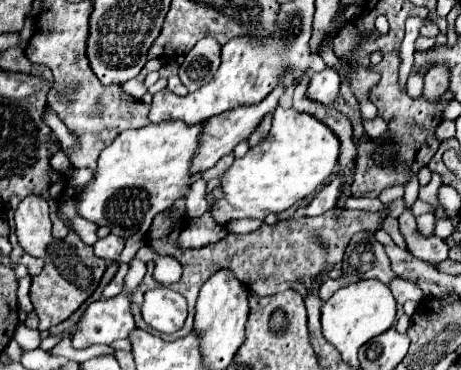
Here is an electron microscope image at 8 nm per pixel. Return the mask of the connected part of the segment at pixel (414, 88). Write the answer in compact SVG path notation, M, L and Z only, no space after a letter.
M427 63L418 72L410 74L406 90L411 97L418 98L423 95L424 76L431 67L433 64Z

